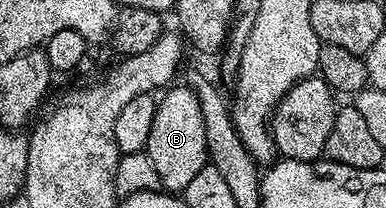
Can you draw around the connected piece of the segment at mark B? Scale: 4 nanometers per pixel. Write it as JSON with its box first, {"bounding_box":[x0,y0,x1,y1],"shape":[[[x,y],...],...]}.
{"bounding_box":[144,85,208,192],"shape":[[[171,85],[161,95],[163,98],[157,99],[156,116],[152,116],[152,132],[148,132],[148,144],[144,151],[152,160],[152,168],[156,168],[162,190],[166,192],[180,192],[188,188],[196,172],[208,165],[200,100],[188,85],[178,85]]]}

